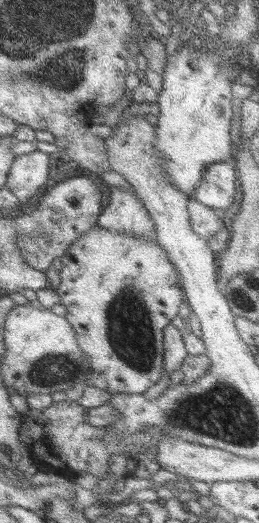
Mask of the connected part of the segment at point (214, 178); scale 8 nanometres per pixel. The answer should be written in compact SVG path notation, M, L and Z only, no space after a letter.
M219 162L207 166L203 179L194 192L194 199L217 211L227 210L235 198L236 168L232 162Z

